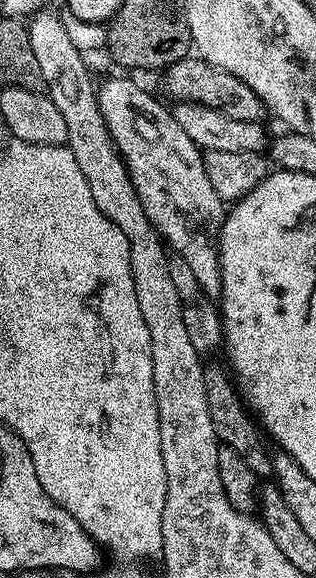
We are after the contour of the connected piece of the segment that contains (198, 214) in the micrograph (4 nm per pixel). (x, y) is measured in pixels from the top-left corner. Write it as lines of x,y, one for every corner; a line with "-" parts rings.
115,76
112,80
105,81
103,85
98,85
97,97
99,110
105,120
105,126
113,138
116,150
119,151
119,157
123,159
127,167
129,178
137,190
137,198
141,198
141,206
145,210
145,214
150,218
151,225
155,228
156,232
159,233
160,237
166,241
170,251
174,253
174,255
185,258
186,264
193,270
193,275
197,278
202,295
204,297
208,296
208,298
211,299
208,301
218,301
223,294
223,287
221,286
221,266
219,265
219,231
223,225
225,201
217,194
217,190
213,190
213,182
209,182
209,174
205,174
205,162
203,161
204,153
195,145
193,138
189,138
189,134
185,134
185,130
181,130
181,126
177,126
174,111
172,111
170,107
166,108
161,101
154,100
141,85
134,84
133,81
126,80
123,76

